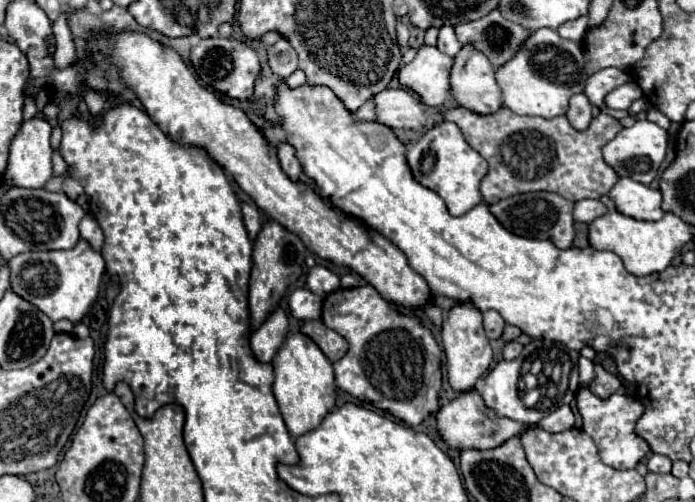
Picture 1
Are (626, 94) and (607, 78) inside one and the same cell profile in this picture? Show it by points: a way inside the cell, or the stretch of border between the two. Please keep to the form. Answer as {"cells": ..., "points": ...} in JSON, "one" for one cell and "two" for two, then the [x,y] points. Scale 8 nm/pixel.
{"cells":"two","points":[[604,104],[605,97],[611,91],[613,91],[613,89],[616,89],[621,85],[625,85],[625,83],[630,82],[630,80]]}

